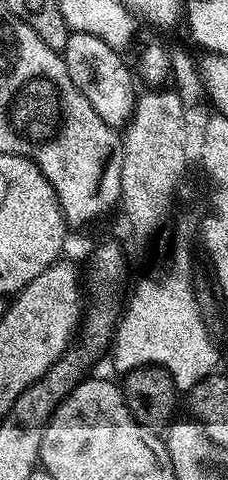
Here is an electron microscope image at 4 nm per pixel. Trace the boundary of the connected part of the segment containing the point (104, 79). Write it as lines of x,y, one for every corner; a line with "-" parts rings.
72,33
62,54
69,79
73,79
81,95
85,95
89,103
93,103
93,111
101,115
106,125
125,126
134,115
137,81
133,76
132,66
130,64
127,66
123,62
124,54
120,50
109,47
109,43
101,43
97,35
85,35
84,33

